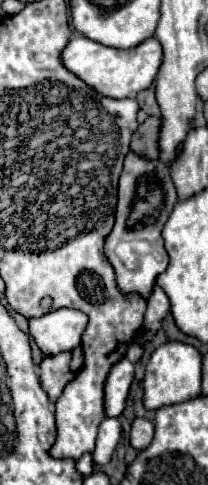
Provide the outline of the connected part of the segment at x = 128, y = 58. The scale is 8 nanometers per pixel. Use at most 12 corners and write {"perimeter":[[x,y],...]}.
{"perimeter":[[77,34],[61,60],[109,98],[153,84],[163,60],[155,36],[139,48]]}

